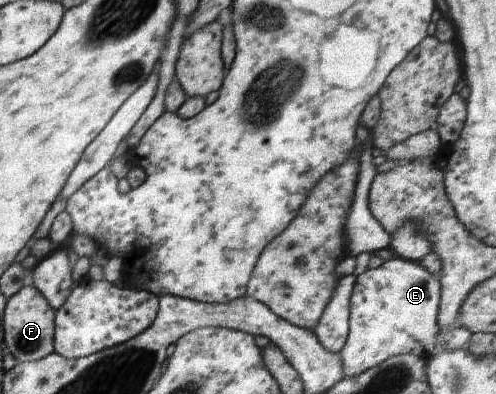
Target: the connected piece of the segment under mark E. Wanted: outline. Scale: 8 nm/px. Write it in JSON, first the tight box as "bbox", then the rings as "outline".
{"bbox":[339,258,441,376],"outline":[[[386,258],[381,266],[368,268],[357,276],[349,298],[349,334],[339,352],[343,364],[342,376],[359,376],[388,358],[401,354],[412,354],[423,359],[431,357],[441,346],[441,326],[438,322],[440,294],[440,279],[429,274],[420,262],[404,258]]]}

